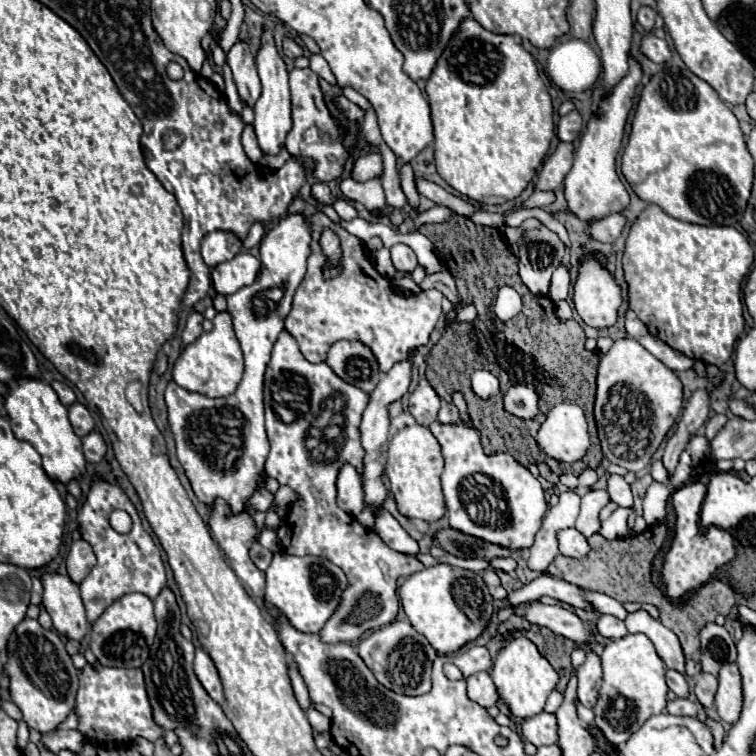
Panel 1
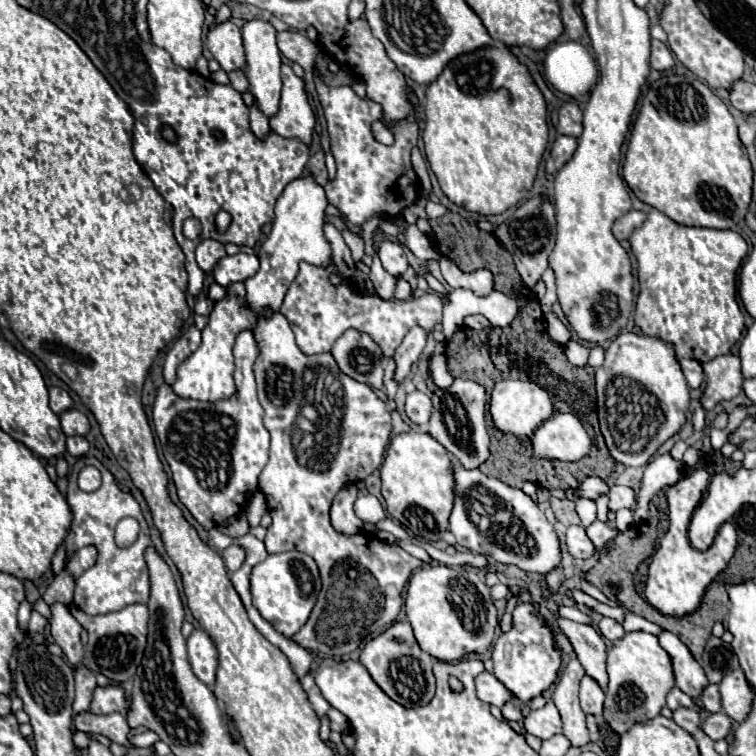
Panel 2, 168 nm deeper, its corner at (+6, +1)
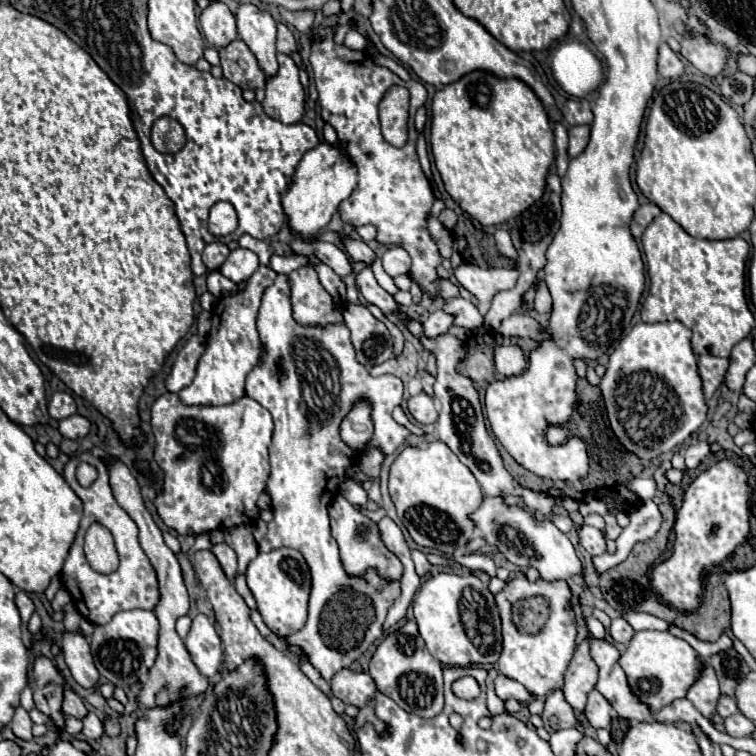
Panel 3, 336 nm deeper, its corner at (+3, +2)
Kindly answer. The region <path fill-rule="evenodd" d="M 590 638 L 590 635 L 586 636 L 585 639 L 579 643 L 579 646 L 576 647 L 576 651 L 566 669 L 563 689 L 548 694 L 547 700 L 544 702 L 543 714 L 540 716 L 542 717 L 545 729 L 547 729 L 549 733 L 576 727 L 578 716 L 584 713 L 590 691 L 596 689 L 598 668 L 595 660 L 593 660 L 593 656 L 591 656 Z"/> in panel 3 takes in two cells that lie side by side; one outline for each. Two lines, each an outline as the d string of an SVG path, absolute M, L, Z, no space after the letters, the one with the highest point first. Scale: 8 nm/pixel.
M590 635L586 636L573 654L566 669L564 687L565 700L571 704L576 716L584 713L590 691L596 689L598 668L590 652Z
M562 690L551 692L546 699L543 714L540 716L542 717L545 729L549 733L576 727L578 716L576 716L571 704L568 704L565 700Z

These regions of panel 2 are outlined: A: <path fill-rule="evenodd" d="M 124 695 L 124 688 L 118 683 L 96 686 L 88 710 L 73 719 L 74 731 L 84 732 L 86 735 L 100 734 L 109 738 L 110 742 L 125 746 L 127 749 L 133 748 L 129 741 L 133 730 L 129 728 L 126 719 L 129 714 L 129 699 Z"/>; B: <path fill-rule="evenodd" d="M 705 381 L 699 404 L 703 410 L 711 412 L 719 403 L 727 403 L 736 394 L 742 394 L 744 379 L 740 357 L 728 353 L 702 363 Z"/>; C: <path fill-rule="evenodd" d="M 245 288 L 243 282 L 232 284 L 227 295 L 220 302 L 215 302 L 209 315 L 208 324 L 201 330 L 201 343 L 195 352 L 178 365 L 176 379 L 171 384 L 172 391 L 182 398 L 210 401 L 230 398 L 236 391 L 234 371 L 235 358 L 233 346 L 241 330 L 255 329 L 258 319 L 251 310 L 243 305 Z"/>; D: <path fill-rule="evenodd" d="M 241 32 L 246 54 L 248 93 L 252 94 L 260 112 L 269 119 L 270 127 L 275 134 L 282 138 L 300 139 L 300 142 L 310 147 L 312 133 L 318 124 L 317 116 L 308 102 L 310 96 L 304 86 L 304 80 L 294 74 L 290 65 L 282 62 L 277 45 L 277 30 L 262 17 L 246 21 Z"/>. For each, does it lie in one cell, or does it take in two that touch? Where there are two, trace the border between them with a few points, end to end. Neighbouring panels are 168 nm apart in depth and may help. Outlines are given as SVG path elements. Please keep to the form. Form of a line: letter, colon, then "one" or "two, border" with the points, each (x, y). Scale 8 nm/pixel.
A: two, border (87, 711), (97, 714), (117, 711), (126, 717)
B: one
C: one
D: two, border (283, 64), (280, 67), (282, 85), (278, 110), (269, 119)

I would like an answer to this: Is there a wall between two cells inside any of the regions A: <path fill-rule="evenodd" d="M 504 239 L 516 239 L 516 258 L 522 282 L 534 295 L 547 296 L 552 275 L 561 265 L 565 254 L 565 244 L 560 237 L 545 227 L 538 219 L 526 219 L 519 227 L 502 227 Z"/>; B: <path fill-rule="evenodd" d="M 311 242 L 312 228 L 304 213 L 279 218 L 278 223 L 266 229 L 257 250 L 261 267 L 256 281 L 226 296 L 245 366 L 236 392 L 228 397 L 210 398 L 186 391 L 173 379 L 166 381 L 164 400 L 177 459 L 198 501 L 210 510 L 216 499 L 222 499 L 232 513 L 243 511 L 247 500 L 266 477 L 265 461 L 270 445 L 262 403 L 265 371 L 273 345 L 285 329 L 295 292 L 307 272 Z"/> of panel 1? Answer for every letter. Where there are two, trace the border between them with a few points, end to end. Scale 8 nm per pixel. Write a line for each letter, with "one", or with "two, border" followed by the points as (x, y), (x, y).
A: one
B: one

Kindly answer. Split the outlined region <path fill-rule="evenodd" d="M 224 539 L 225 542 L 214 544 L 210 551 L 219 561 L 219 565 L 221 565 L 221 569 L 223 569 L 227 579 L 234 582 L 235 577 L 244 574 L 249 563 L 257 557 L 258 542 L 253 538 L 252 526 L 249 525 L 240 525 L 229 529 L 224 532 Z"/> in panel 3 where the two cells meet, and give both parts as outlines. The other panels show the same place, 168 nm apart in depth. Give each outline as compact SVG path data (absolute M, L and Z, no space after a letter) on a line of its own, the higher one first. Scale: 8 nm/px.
M240 525L224 532L225 544L235 550L238 557L237 575L247 570L249 563L257 557L258 542L253 538L252 526Z
M223 542L220 544L214 544L210 551L215 555L217 561L219 561L219 565L221 565L221 569L223 569L227 579L234 582L234 579L237 576L238 567L238 557L235 550L230 547L230 545Z

